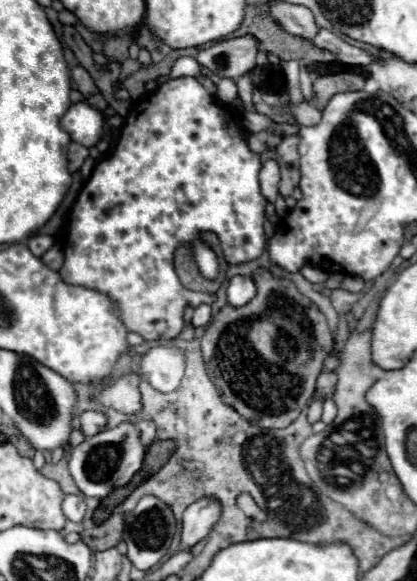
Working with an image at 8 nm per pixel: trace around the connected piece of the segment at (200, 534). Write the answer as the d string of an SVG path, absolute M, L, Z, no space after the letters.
M199 498L183 512L183 548L195 548L221 516L221 502L217 498Z

